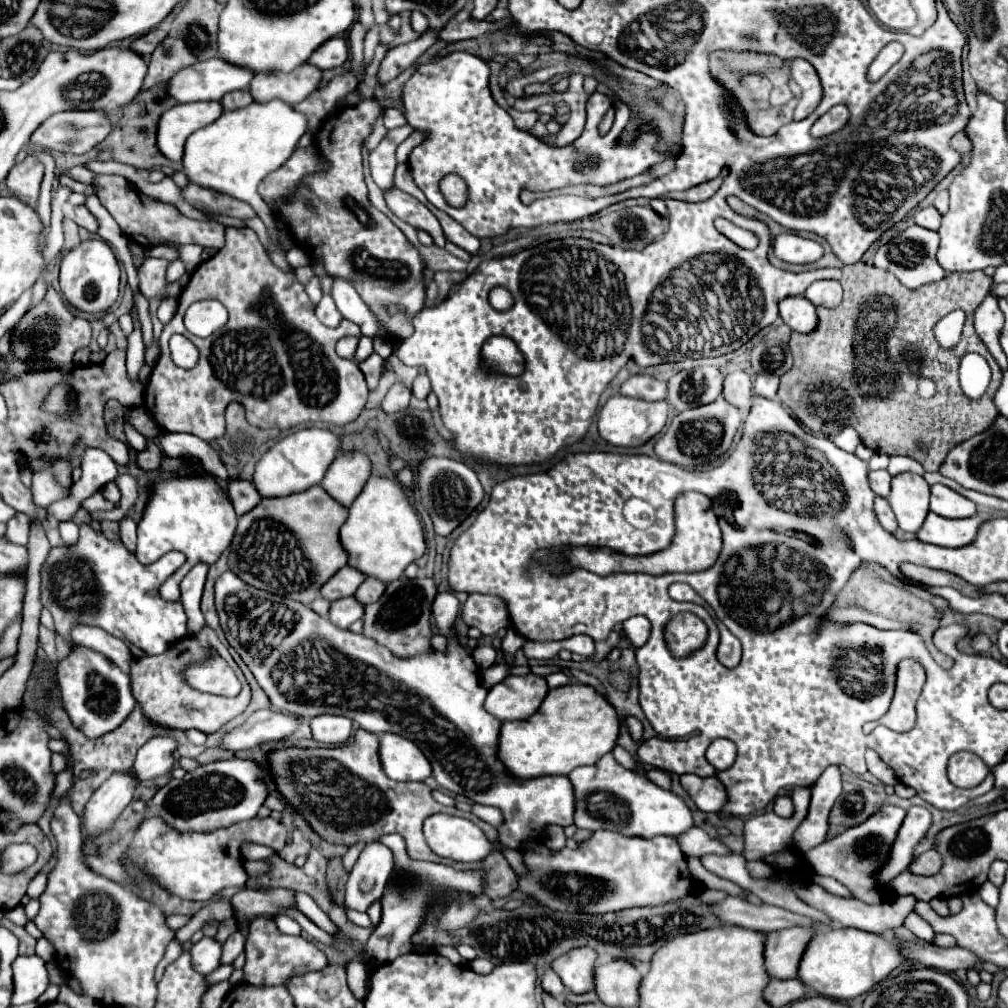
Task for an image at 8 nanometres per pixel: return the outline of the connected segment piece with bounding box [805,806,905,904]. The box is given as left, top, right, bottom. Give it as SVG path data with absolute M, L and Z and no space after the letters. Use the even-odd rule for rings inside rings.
M881 806L877 814L867 818L863 824L851 826L837 838L823 842L805 854L805 862L813 872L823 876L833 876L839 880L853 898L867 904L881 904L887 896L887 884L879 880L879 870L889 858L889 850L897 838L897 830L905 818L905 810L897 806Z

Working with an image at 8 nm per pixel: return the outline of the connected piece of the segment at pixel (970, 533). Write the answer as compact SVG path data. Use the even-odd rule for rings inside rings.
M929 512L925 518L925 524L921 526L921 530L915 536L927 544L937 544L937 546L945 546L945 548L961 548L961 546L967 546L969 542L973 542L979 524L993 516L999 516L999 514L979 512L971 518L949 520L935 512Z

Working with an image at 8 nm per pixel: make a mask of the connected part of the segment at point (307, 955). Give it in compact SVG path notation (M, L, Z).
M255 918L249 926L249 936L245 944L247 962L243 966L245 970L245 982L269 982L269 984L283 984L289 982L289 976L293 974L305 974L313 970L323 970L327 966L325 954L309 940L301 936L287 936L281 934L273 920L267 918Z

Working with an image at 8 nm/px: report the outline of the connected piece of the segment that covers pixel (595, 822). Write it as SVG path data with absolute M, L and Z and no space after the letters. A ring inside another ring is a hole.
M605 754L593 766L579 766L569 774L575 788L575 826L591 832L607 828L625 836L679 836L695 826L693 812L681 796L671 790L663 790L645 776L635 774L621 766L613 754Z

